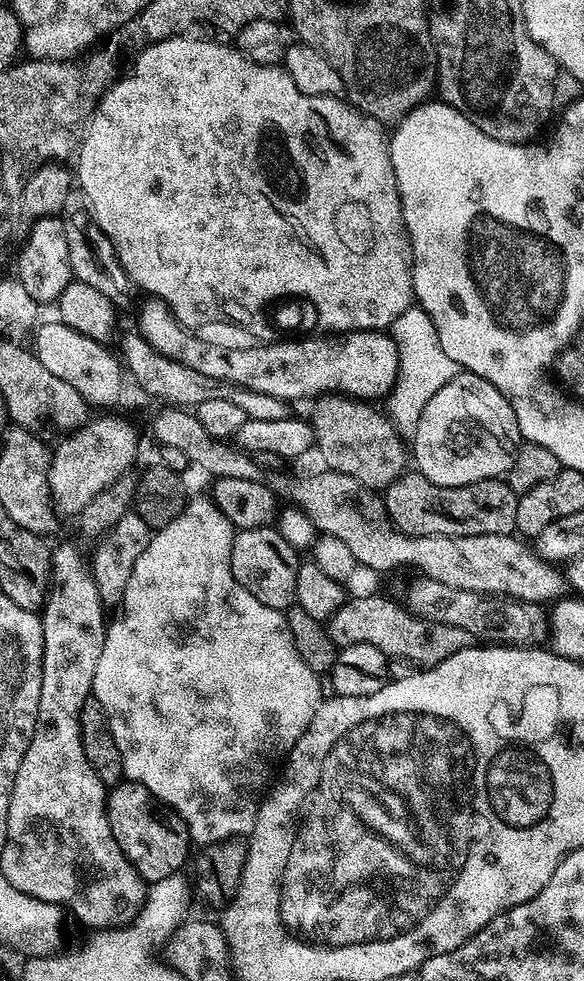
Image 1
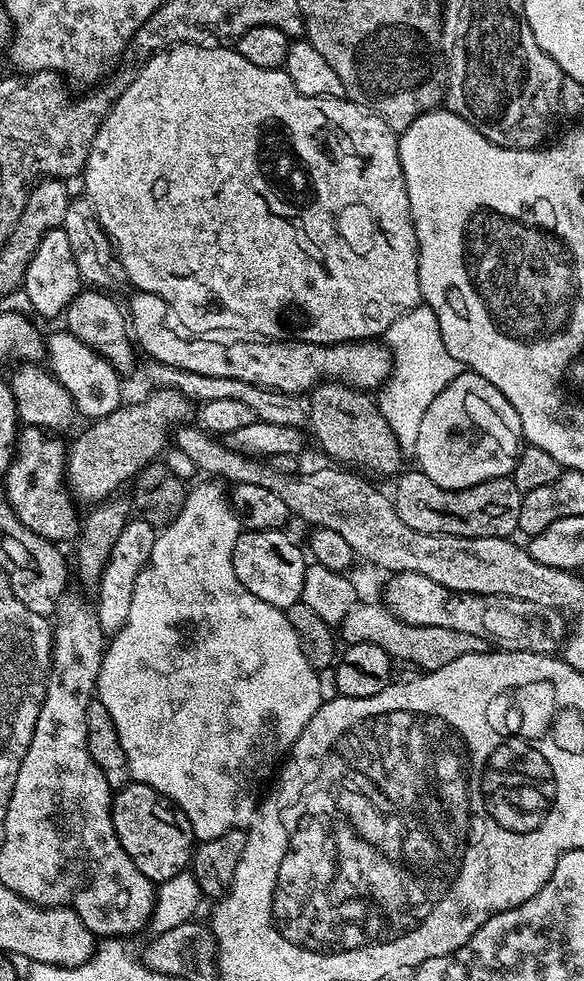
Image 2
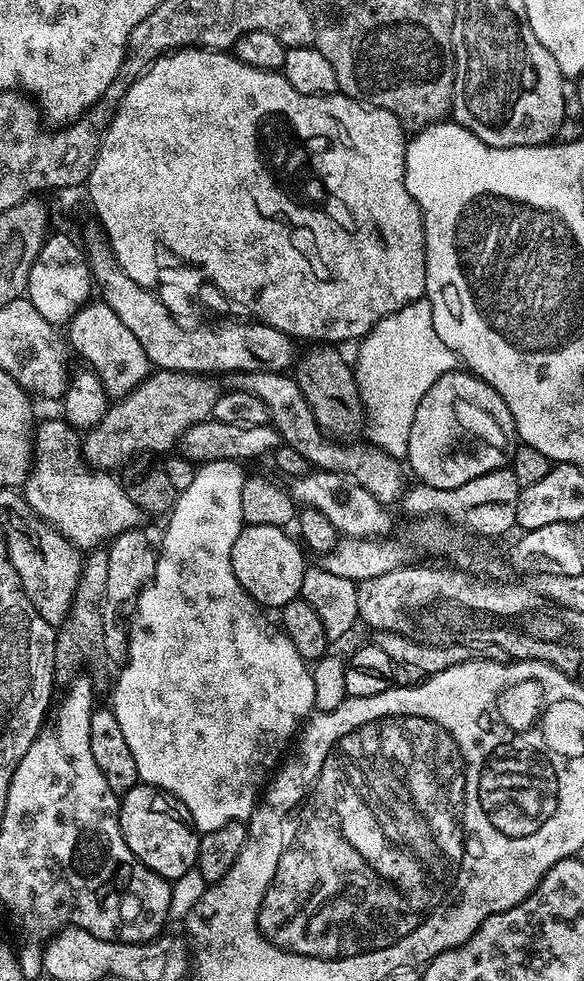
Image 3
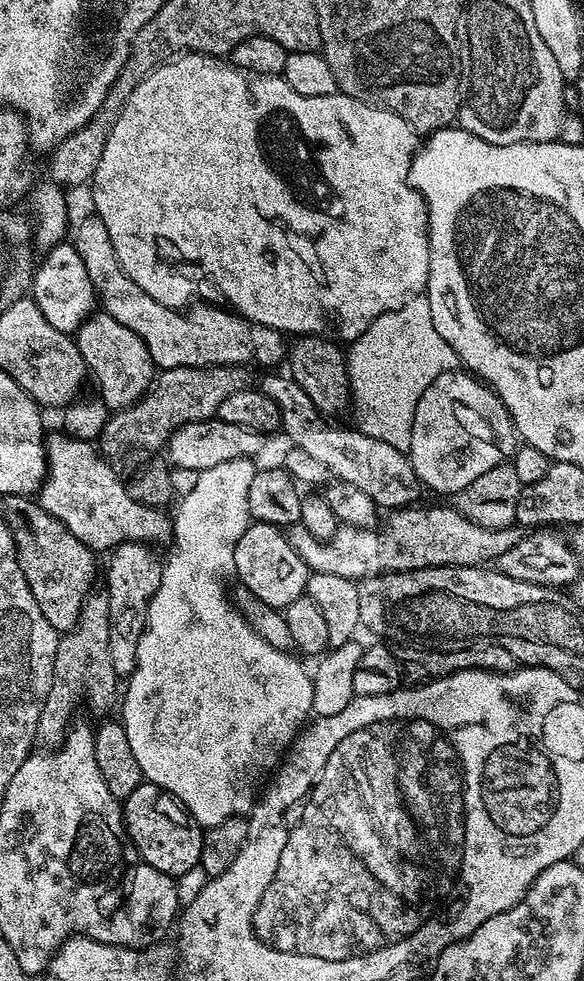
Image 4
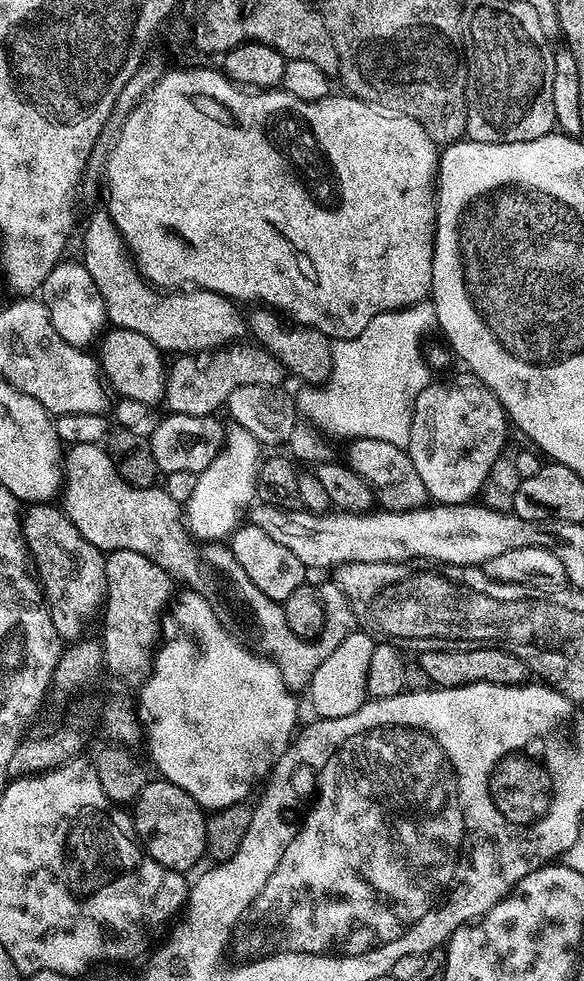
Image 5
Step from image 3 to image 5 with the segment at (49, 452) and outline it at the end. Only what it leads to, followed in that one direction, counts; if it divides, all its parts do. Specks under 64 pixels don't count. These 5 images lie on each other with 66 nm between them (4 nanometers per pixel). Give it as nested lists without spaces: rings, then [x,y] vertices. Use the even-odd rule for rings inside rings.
[[[100,444],[74,445],[62,456],[62,507],[70,522],[78,526],[78,534],[86,538],[94,547],[107,554],[118,550],[134,550],[150,562],[162,566],[169,576],[179,578],[185,585],[192,580],[200,580],[200,572],[196,572],[196,560],[192,560],[192,552],[188,552],[188,544],[193,539],[186,529],[186,520],[182,515],[182,506],[163,487],[135,488],[122,479],[116,469],[112,457]]]

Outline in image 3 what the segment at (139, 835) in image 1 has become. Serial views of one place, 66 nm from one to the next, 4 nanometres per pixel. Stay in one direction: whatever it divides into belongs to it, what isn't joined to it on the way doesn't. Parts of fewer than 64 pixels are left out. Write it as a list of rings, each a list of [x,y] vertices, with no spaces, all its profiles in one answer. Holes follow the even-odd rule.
[[[141,782],[123,793],[119,801],[122,838],[126,838],[126,846],[130,846],[138,862],[169,882],[195,869],[201,833],[197,832],[190,810],[186,810],[181,800],[153,784]]]

